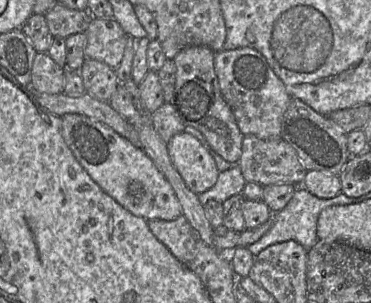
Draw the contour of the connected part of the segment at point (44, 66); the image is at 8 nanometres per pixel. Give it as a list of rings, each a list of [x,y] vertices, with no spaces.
[[[36,53],[32,69],[30,87],[33,93],[60,94],[65,86],[65,69],[45,53]]]

